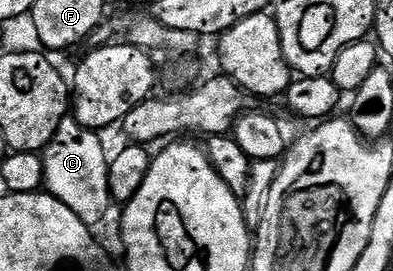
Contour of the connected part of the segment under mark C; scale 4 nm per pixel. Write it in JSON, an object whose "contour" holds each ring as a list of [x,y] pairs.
{"contour":[[[68,117],[61,121],[57,133],[49,141],[49,145],[44,147],[41,154],[43,157],[43,187],[46,194],[52,195],[61,205],[69,205],[77,217],[86,227],[98,228],[98,223],[107,215],[107,210],[113,207],[111,190],[109,189],[109,151],[103,148],[100,136],[96,132],[90,131],[88,127],[82,127],[74,117]]]}

